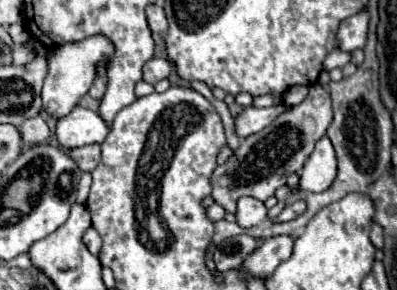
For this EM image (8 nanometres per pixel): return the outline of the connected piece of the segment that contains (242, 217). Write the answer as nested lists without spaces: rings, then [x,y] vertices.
[[[240,197],[236,209],[236,223],[244,229],[262,225],[266,221],[266,207],[254,197]]]

